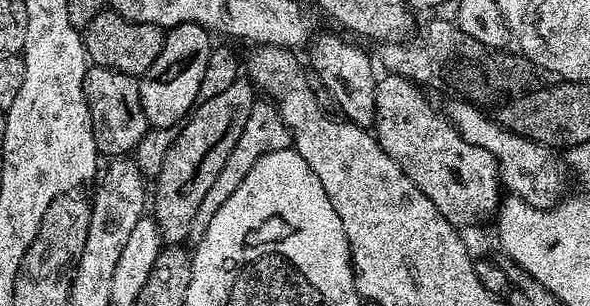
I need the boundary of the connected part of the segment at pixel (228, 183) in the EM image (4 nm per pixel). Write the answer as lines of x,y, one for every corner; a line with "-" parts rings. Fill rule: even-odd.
255,101
252,105
252,113
248,113
248,125
244,125
244,133
240,133
240,138
237,139
236,146
232,148
232,153
228,153
228,161
224,161
224,166
221,167
220,174
216,176
216,181
212,181
208,194
204,196
204,201
200,201
200,209
196,209
196,217
192,217
189,238
197,241
204,237
208,225
212,225
212,217
216,217
216,209
220,209
220,205
224,205
224,201
228,201
228,197
232,197
232,193
240,189
240,181
248,177
252,165
256,165
260,157
277,151
288,151
291,147
290,130
284,125
278,108
270,101

